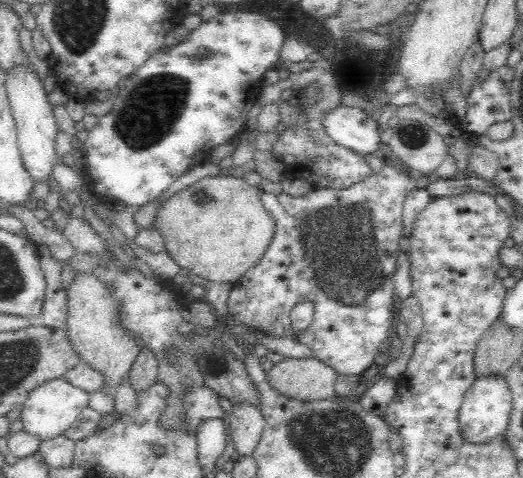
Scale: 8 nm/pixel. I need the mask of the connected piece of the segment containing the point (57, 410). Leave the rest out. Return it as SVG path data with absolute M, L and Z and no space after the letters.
M64 378L51 379L32 390L20 411L22 430L41 441L62 435L76 421L82 409L89 407L88 392L66 382Z

